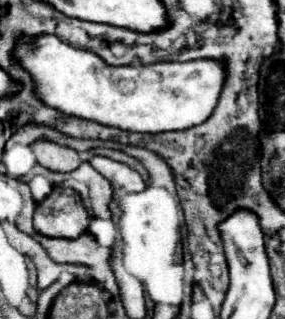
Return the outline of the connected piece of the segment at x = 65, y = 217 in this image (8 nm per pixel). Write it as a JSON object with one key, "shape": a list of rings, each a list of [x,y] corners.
{"shape":[[[55,186],[53,192],[37,204],[33,226],[49,238],[77,238],[87,230],[89,220],[81,196],[73,188]]]}

